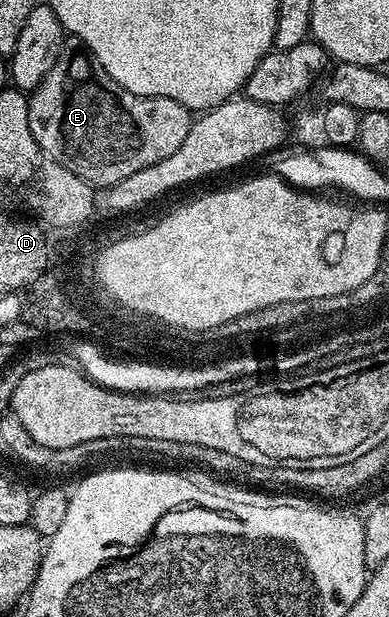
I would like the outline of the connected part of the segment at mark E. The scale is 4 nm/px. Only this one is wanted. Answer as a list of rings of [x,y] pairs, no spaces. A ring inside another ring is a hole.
[[[68,50],[59,56],[57,65],[45,73],[45,77],[34,91],[30,92],[29,129],[41,145],[41,149],[53,161],[65,165],[77,177],[86,183],[98,185],[100,188],[111,187],[117,181],[129,177],[129,173],[137,173],[137,169],[145,169],[149,165],[157,165],[157,161],[165,161],[169,153],[174,153],[185,141],[185,133],[189,133],[193,122],[192,112],[182,107],[177,101],[165,97],[153,97],[129,93],[103,66],[91,58],[86,50]]]

